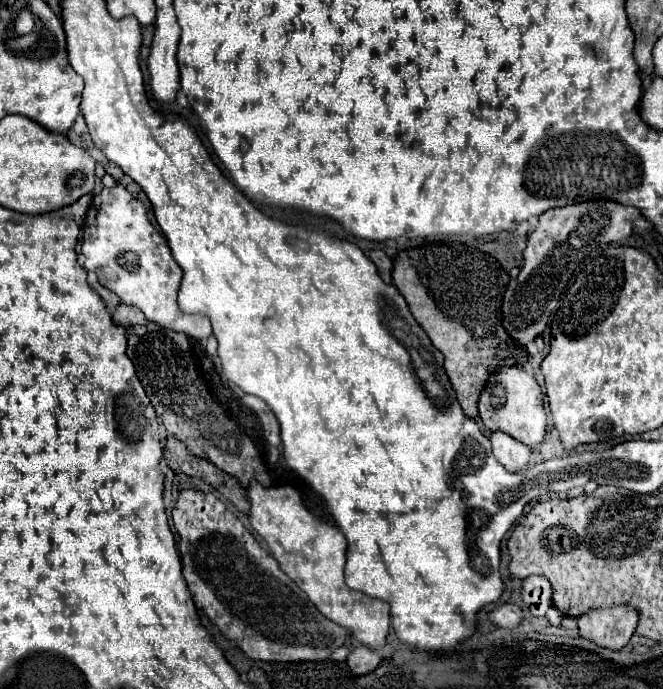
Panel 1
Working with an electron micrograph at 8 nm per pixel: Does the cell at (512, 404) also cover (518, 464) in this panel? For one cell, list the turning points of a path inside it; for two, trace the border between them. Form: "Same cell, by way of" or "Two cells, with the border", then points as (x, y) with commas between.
Two cells, with the border (491, 432), (502, 431), (502, 433), (510, 435), (516, 441), (533, 449)

